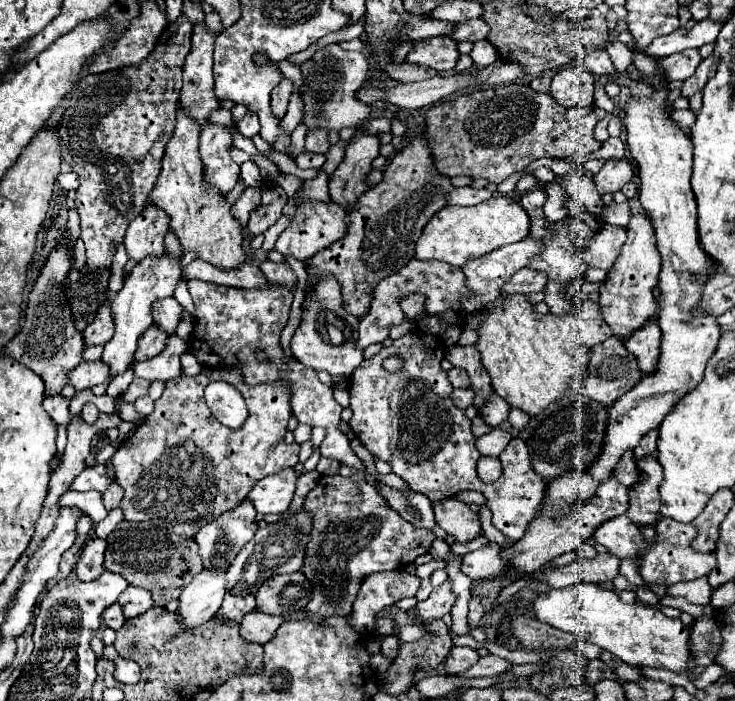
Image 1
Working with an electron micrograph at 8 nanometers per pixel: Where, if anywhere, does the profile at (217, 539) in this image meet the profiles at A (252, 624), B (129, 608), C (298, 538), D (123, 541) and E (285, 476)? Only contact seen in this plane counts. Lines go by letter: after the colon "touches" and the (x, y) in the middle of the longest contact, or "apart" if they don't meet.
A: apart
B: apart
C: touches (241, 547)
D: touches (198, 552)
E: touches (252, 503)

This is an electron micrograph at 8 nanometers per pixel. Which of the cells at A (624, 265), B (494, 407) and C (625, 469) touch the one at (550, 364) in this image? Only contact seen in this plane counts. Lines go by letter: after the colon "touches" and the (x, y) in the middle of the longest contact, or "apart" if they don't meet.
A: touches (604, 319)
B: touches (503, 399)
C: apart

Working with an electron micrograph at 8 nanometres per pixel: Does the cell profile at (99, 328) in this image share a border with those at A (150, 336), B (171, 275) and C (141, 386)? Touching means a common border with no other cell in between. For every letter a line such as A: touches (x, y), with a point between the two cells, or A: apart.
A: apart
B: touches (113, 324)
C: apart

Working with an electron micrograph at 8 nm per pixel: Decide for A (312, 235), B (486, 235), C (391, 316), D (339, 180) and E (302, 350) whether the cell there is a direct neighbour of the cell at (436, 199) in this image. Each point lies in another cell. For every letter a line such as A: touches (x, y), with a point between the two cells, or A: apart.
A: touches (334, 241)
B: touches (423, 228)
C: touches (382, 280)
D: touches (358, 197)
E: touches (340, 292)

